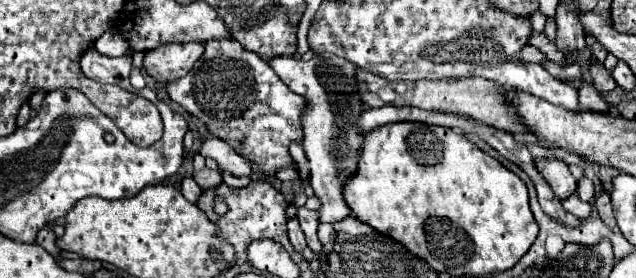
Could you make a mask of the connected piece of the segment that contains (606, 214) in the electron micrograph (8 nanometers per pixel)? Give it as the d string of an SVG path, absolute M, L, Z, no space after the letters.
M603 192L603 194L597 198L595 204L597 204L597 210L599 210L601 220L603 220L613 232L617 232L619 228L617 228L617 222L615 222L615 216L613 216L613 206L611 206L611 200L609 200L607 192Z

